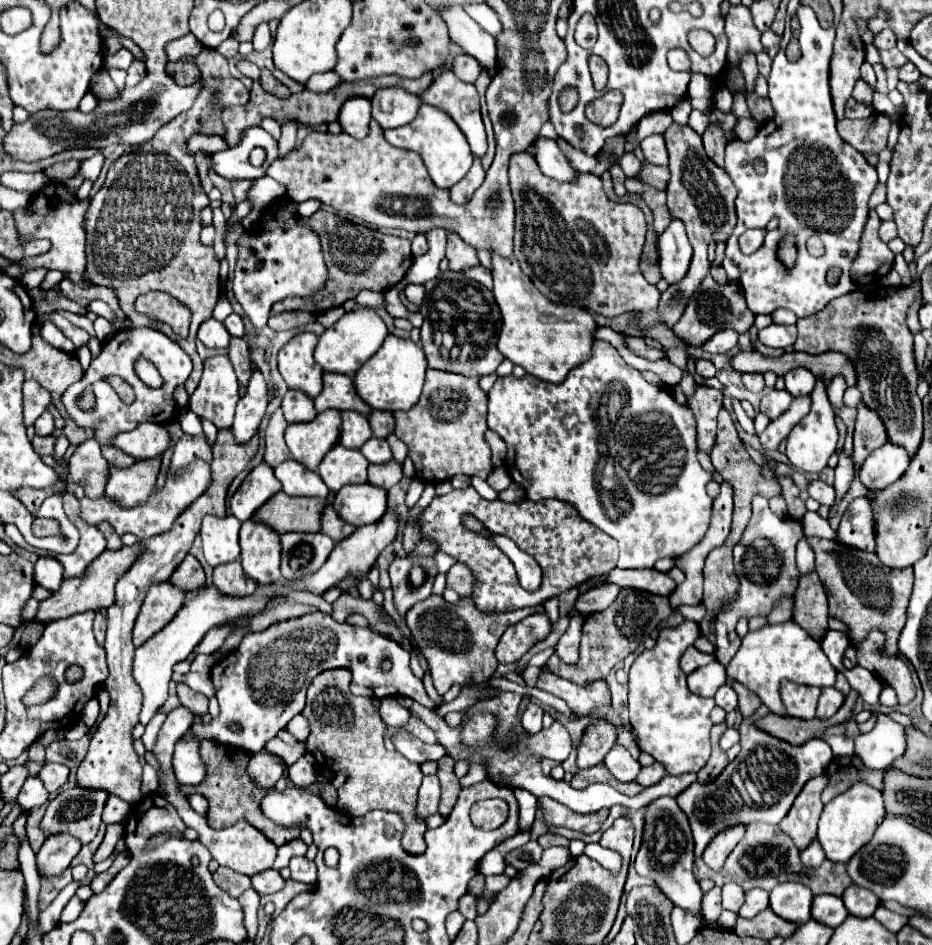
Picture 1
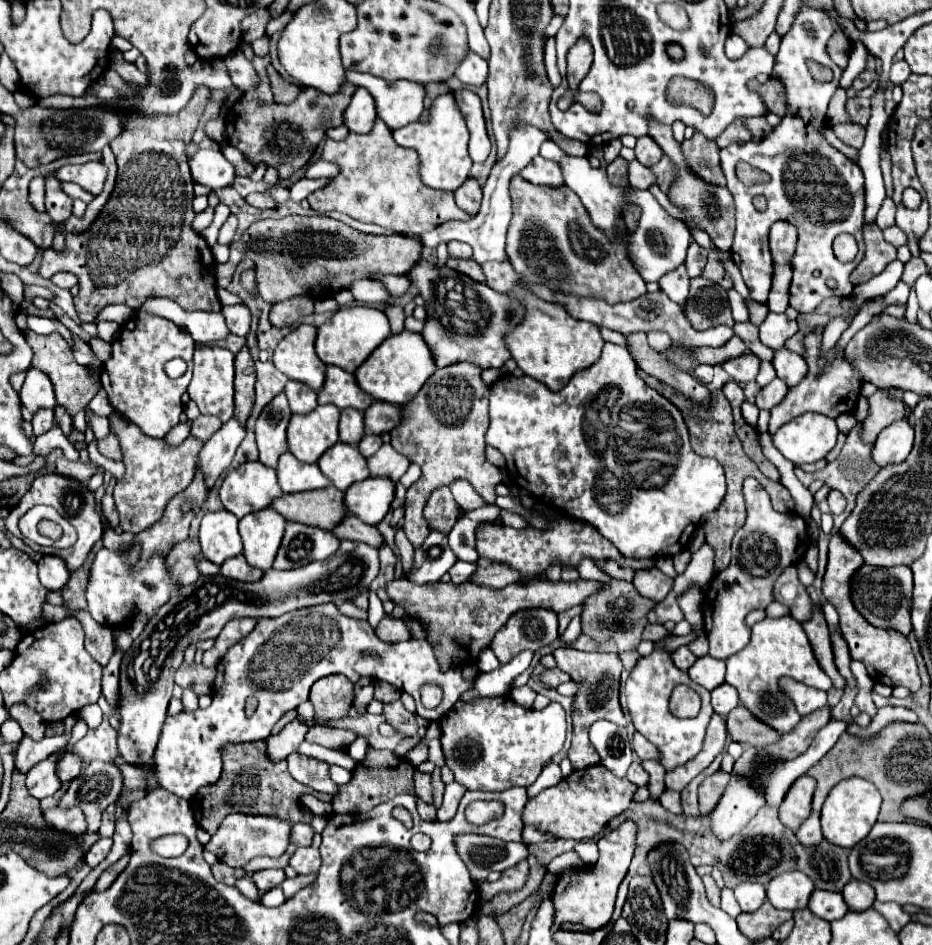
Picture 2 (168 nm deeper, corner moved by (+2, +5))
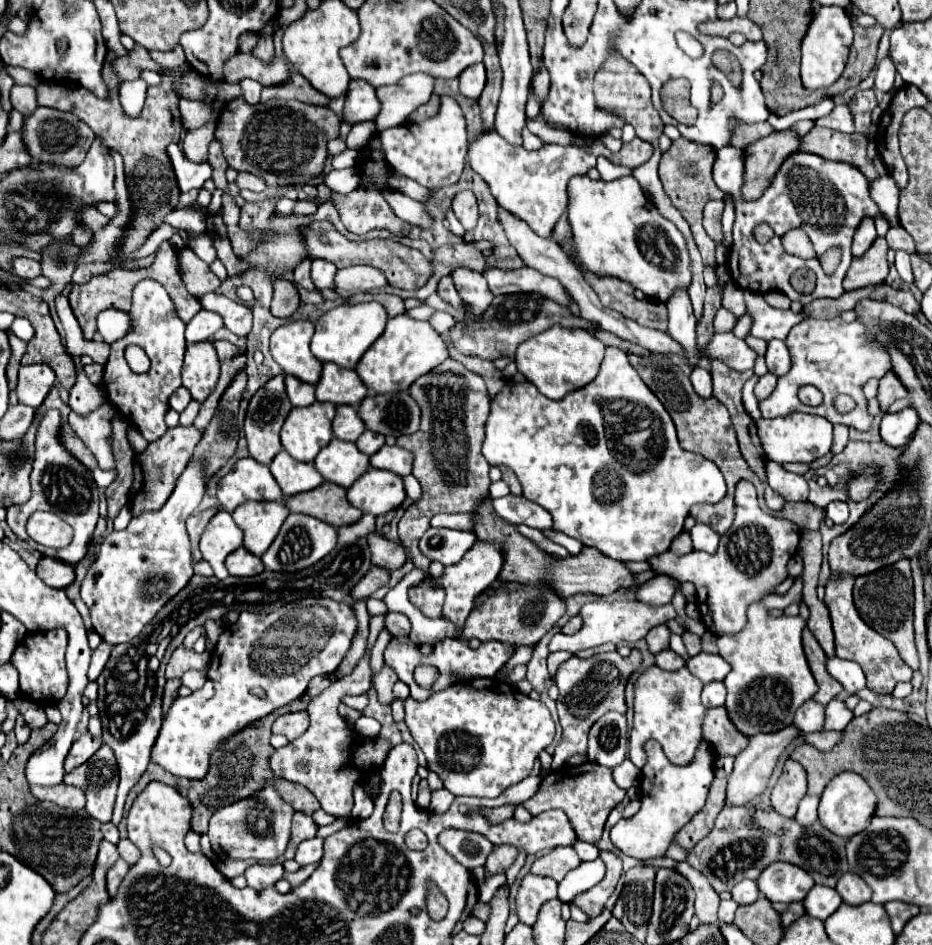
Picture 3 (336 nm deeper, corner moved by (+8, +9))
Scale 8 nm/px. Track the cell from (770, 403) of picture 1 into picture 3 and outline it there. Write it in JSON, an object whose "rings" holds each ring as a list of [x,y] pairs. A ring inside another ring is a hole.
{"rings":[[[769,372],[769,374],[761,376],[759,382],[757,382],[757,386],[755,386],[755,396],[757,396],[757,400],[761,402],[761,400],[769,398],[769,394],[775,390],[775,386],[777,386],[777,376],[775,376],[775,374]]]}

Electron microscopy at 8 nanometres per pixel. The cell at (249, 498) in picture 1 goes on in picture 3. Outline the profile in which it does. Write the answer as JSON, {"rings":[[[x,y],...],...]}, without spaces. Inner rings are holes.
{"rings":[[[241,458],[229,474],[217,484],[217,498],[221,508],[233,512],[239,504],[249,500],[281,500],[281,488],[277,486],[271,470],[253,458]]]}

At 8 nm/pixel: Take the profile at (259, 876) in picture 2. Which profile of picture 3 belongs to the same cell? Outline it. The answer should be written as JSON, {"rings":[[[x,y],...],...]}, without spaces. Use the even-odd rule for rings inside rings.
{"rings":[[[253,864],[245,870],[245,878],[251,888],[261,890],[273,886],[283,876],[283,872],[285,870],[281,864]]]}

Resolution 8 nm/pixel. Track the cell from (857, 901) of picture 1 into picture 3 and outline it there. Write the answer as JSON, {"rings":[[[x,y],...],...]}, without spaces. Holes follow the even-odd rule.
{"rings":[[[847,872],[839,878],[837,892],[839,892],[839,896],[843,898],[845,904],[855,904],[857,906],[857,904],[863,904],[863,902],[871,900],[869,886],[863,882],[861,876],[857,876],[853,872]]]}

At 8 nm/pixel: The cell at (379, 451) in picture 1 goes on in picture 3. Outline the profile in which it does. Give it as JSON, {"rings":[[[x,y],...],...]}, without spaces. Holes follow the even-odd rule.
{"rings":[[[365,430],[365,434],[361,434],[361,438],[357,438],[357,448],[361,452],[365,452],[367,456],[375,454],[383,444],[385,444],[385,436],[383,434],[377,434],[373,430]]]}

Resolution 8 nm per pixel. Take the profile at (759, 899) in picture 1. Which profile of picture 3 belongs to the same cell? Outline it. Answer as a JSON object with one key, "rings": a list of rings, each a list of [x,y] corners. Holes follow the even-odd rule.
{"rings":[[[741,880],[733,890],[731,896],[737,904],[753,904],[759,898],[759,888],[755,880]]]}

